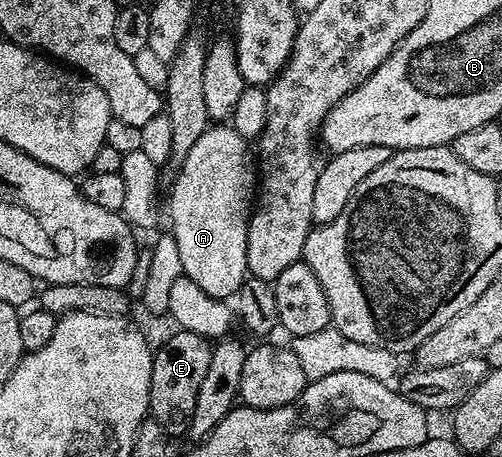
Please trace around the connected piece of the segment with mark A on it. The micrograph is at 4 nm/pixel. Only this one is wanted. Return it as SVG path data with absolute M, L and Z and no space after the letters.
M215 123L205 135L193 143L189 155L178 166L175 182L171 185L171 227L181 257L182 276L193 279L201 291L210 297L231 299L247 280L247 222L251 220L253 202L257 196L257 161L252 146L227 123Z

